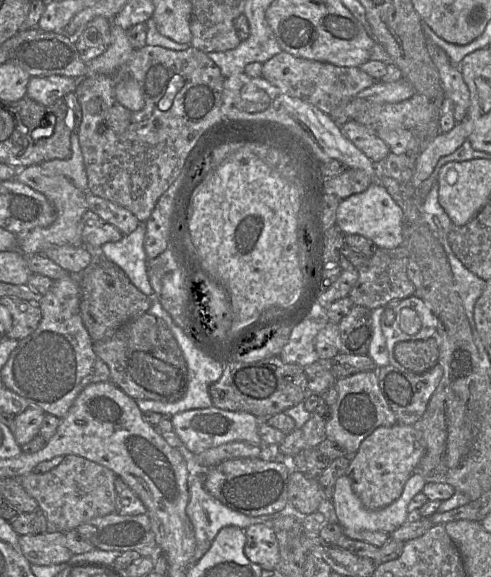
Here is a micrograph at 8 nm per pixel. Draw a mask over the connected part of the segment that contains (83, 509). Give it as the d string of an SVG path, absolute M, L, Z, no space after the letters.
M66 455L62 462L43 474L29 473L16 478L38 503L47 520L47 532L68 532L97 517L115 512L116 474L105 466L77 455Z

